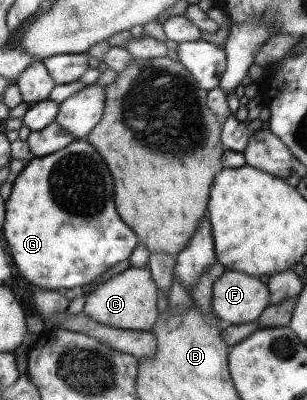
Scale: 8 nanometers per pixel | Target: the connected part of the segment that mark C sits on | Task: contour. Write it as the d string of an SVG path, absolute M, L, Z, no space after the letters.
M129 267L98 285L96 290L86 296L83 313L106 326L122 330L150 331L159 320L157 300L158 290L150 270L145 267Z

